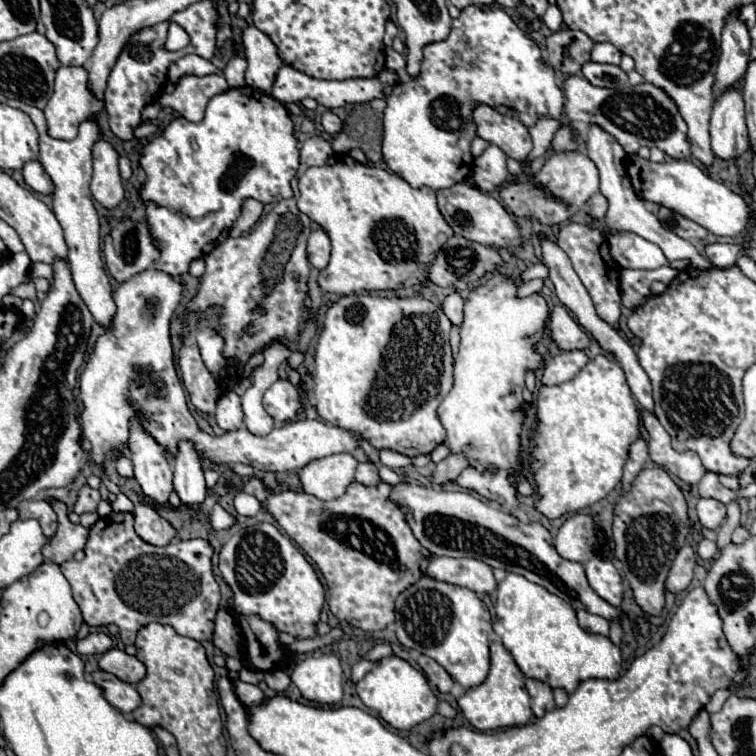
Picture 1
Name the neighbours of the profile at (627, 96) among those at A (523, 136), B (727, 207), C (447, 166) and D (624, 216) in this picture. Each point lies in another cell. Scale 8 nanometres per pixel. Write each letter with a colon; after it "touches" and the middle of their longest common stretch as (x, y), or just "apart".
A: apart
B: touches (679, 158)
C: touches (564, 97)
D: touches (611, 136)

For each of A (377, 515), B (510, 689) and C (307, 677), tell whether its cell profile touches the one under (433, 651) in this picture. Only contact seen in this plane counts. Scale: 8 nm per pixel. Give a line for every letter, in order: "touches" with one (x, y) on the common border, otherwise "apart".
A: touches (399, 594)
B: touches (487, 673)
C: apart

